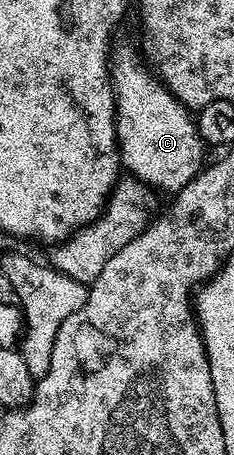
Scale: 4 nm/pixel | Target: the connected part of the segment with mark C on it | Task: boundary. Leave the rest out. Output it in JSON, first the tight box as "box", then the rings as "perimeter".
{"box":[111,48,205,189],"perimeter":[[[118,48],[111,68],[111,86],[116,93],[115,128],[124,168],[152,189],[183,187],[205,166],[205,144],[192,112],[178,103],[153,74],[152,68],[129,48]]]}

